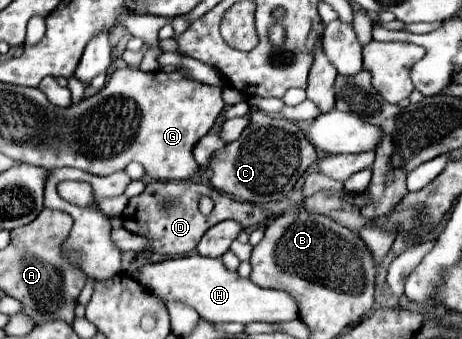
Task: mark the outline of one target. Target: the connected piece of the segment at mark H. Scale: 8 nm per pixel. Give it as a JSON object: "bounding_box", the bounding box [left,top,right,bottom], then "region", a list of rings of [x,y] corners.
{"bounding_box":[138,255,298,323],"region":[[[190,255],[180,259],[166,259],[160,263],[150,263],[140,267],[138,281],[150,293],[158,295],[164,303],[166,301],[182,301],[198,311],[198,315],[210,323],[282,323],[298,319],[296,301],[286,291],[276,289],[262,289],[256,287],[250,279],[240,277],[236,271],[228,271],[222,259]]]}

